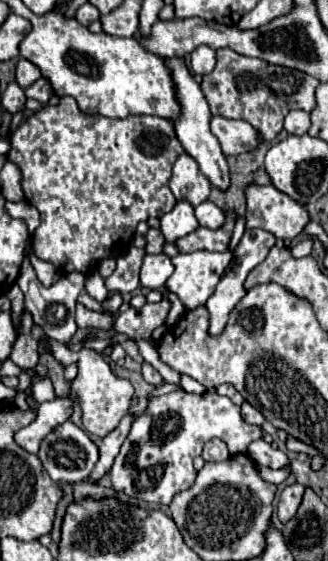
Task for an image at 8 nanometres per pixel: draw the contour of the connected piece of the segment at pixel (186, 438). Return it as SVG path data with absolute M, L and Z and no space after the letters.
M178 388L176 392L152 398L144 414L132 422L132 430L110 470L112 488L144 502L170 504L174 494L188 490L194 484L196 470L192 460L202 454L202 448L210 438L224 440L230 454L242 454L248 450L250 442L260 436L260 426L246 424L240 414L240 406L232 404L230 398L220 396L218 392L198 396Z

